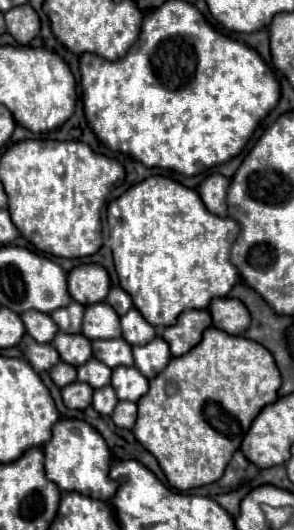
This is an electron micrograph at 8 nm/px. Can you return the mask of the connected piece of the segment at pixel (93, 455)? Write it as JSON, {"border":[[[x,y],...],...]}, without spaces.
{"border":[[[61,418],[53,426],[53,438],[43,446],[45,452],[45,472],[63,492],[81,492],[97,500],[109,500],[117,490],[117,484],[109,480],[111,452],[103,436],[85,420]]]}

